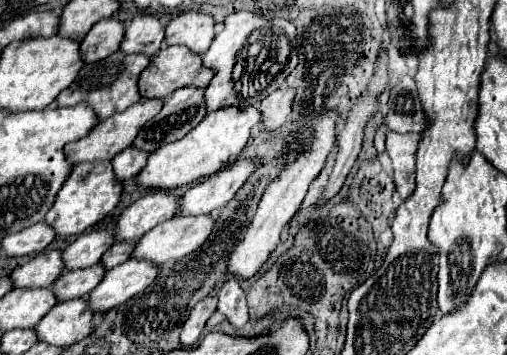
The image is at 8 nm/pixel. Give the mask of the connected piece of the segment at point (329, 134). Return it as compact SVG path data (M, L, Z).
M326 113L322 117L322 121L316 125L316 137L314 137L314 143L310 147L310 151L306 153L300 153L298 159L294 163L290 163L264 191L262 195L262 201L258 205L258 211L252 219L252 223L248 225L248 231L244 235L244 239L236 245L236 249L232 251L230 259L228 259L228 273L232 275L242 275L242 277L252 277L260 267L262 263L268 259L268 255L276 249L276 245L280 243L280 233L282 229L286 227L286 223L294 217L294 213L298 211L306 191L308 191L308 185L310 181L322 171L324 163L326 163L326 157L328 153L332 151L334 147L334 141L336 141L336 113Z

